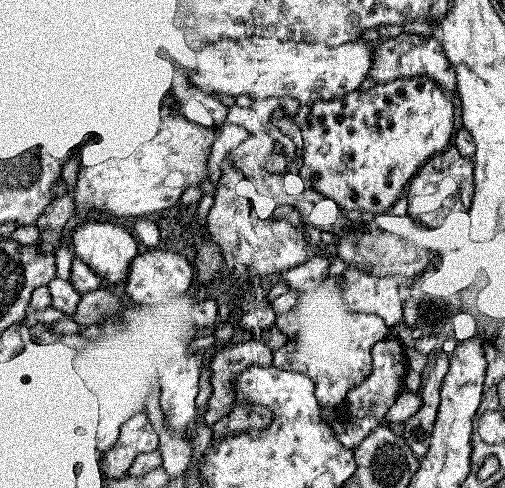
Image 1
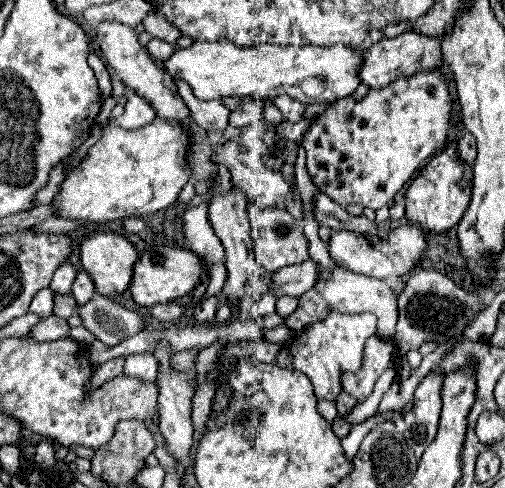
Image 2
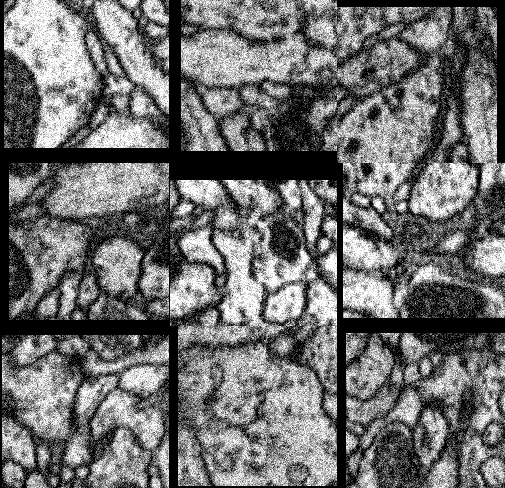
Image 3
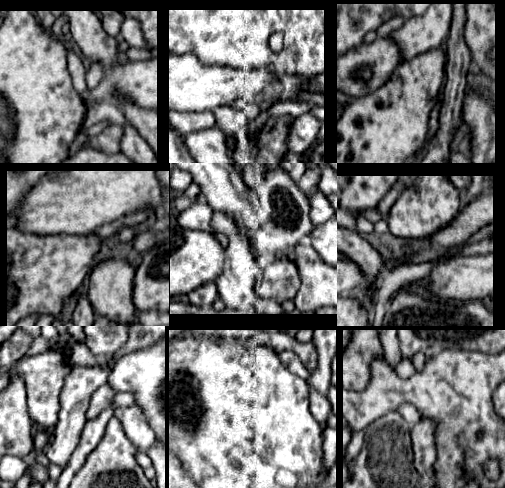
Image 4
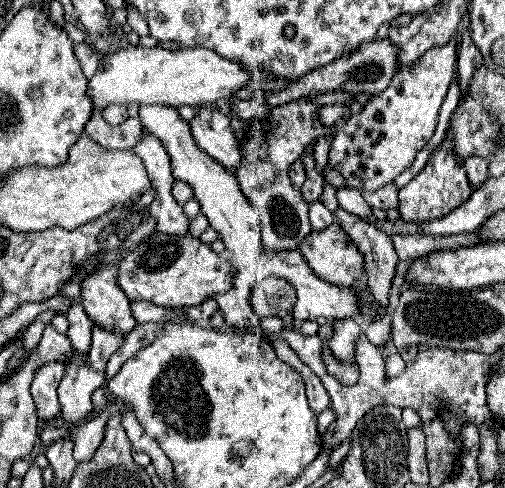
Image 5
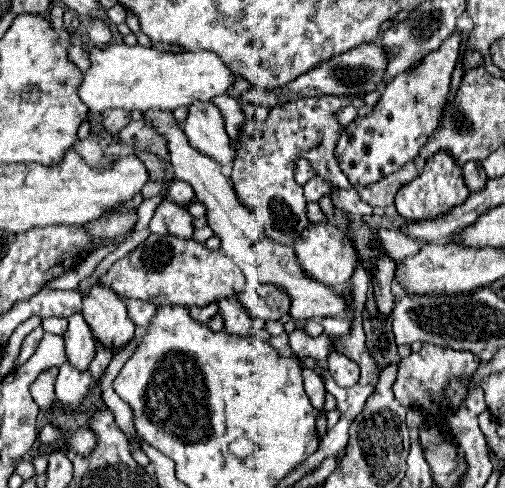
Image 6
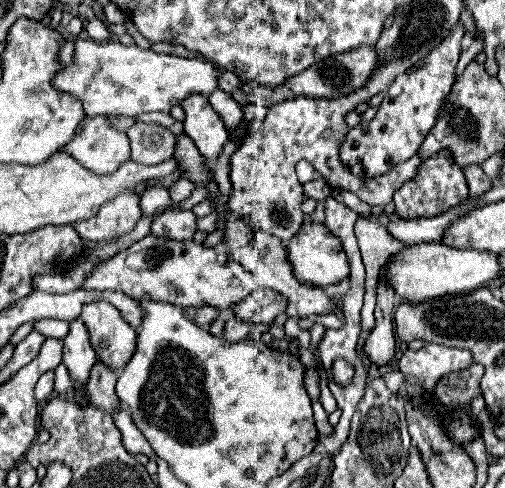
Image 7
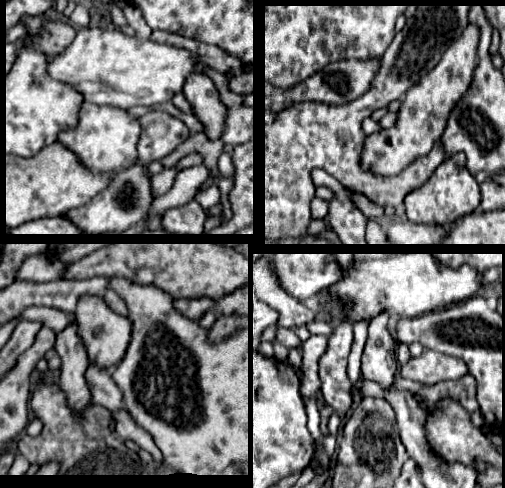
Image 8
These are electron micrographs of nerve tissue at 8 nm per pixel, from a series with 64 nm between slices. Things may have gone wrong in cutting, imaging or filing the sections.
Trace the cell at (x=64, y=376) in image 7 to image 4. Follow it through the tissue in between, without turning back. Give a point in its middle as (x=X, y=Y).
(x=80, y=386)

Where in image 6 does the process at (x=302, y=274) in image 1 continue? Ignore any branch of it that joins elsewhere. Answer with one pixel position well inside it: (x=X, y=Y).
(x=267, y=303)

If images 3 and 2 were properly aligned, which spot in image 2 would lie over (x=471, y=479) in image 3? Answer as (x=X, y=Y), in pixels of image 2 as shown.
(x=462, y=472)

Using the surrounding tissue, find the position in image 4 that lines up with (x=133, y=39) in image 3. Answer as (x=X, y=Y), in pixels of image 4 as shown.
(x=118, y=64)

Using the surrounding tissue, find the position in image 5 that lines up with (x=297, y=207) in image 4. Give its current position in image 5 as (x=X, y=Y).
(x=296, y=219)

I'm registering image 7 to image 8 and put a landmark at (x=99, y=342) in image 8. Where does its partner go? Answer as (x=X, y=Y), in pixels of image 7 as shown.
(x=104, y=355)

